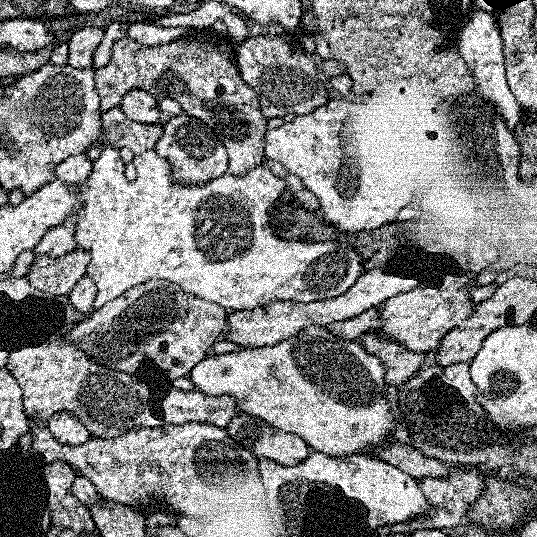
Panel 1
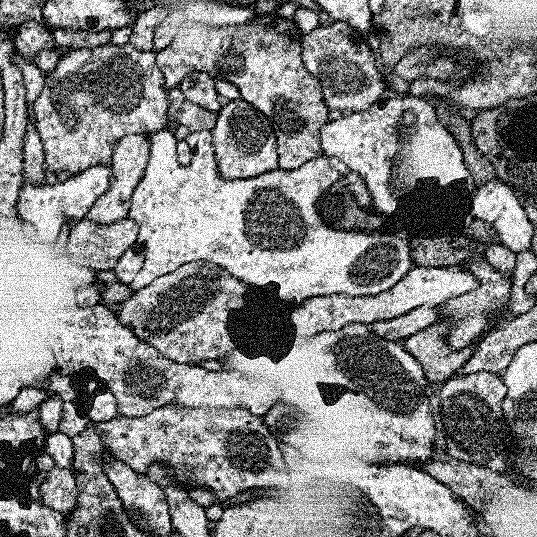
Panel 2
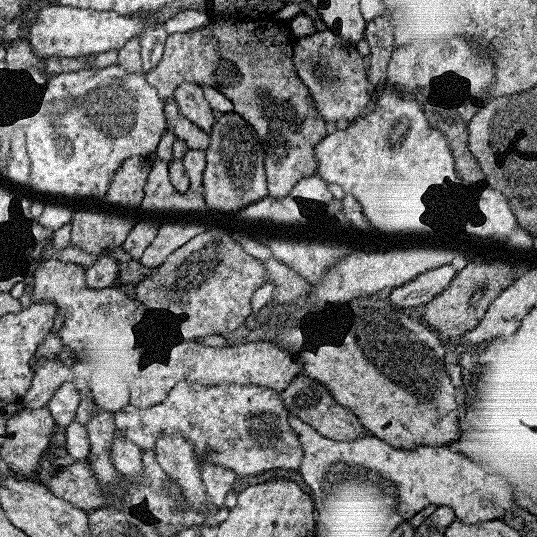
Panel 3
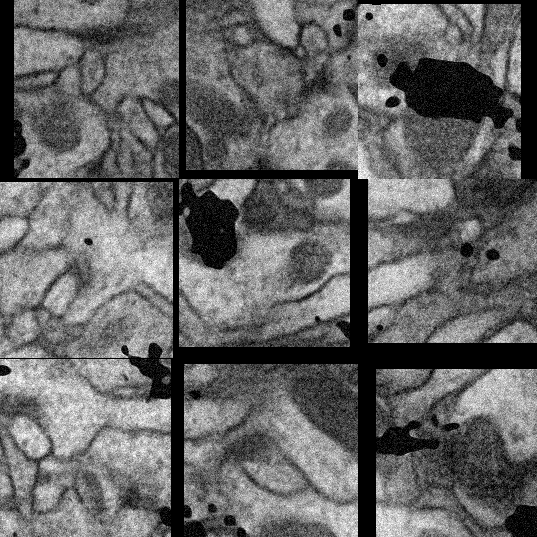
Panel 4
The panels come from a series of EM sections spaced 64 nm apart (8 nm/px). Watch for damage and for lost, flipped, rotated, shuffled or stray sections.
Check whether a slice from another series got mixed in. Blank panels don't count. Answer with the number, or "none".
none

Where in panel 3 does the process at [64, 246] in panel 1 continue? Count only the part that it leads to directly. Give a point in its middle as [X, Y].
[128, 184]

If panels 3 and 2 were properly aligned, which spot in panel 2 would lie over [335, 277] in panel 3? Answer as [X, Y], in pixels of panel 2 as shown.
[325, 313]

